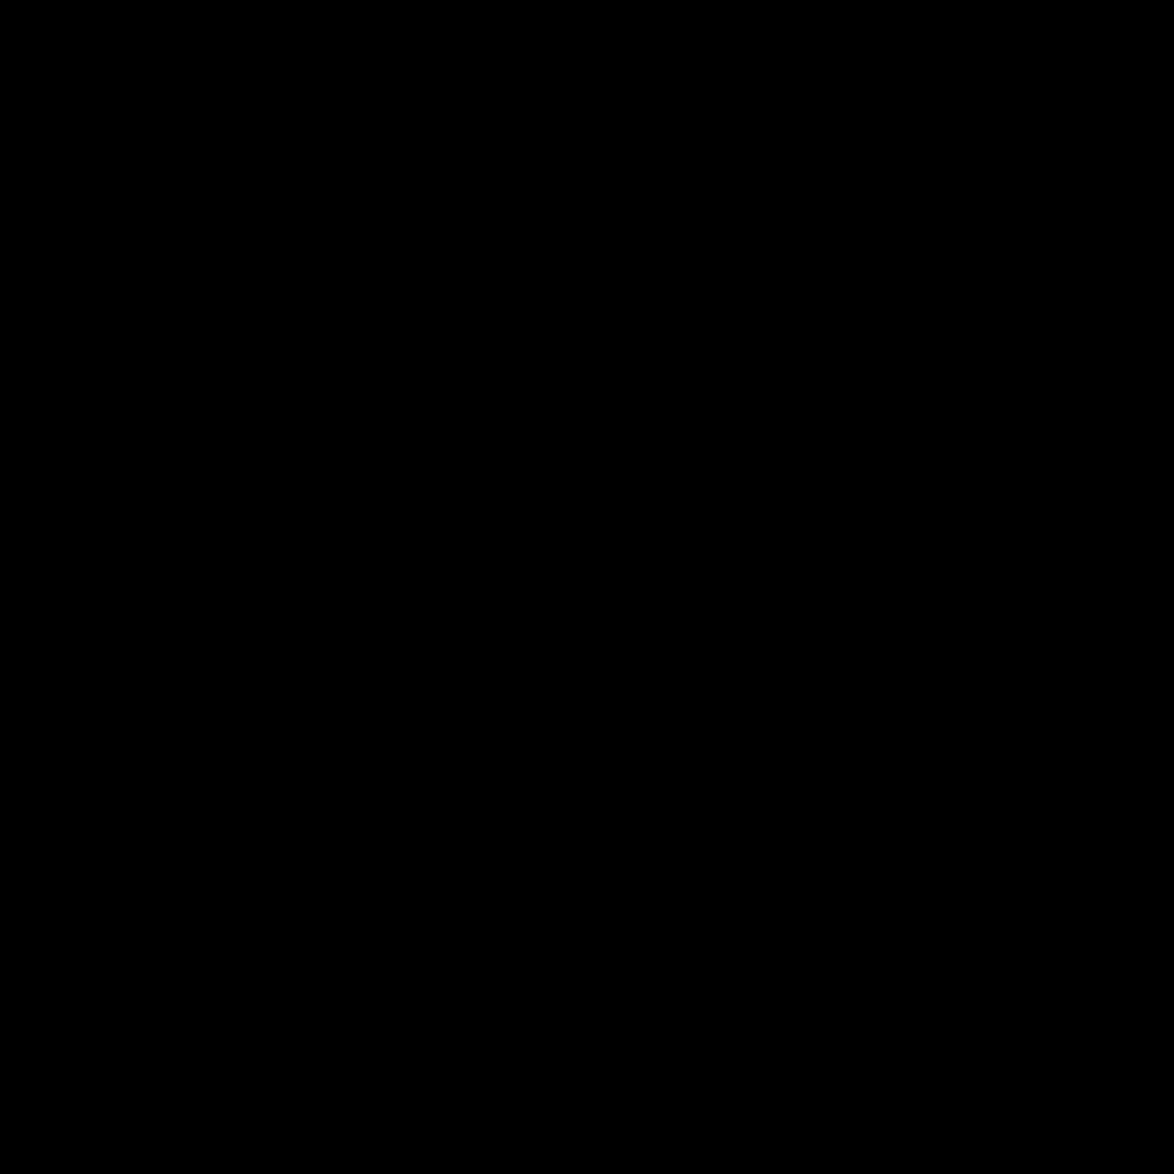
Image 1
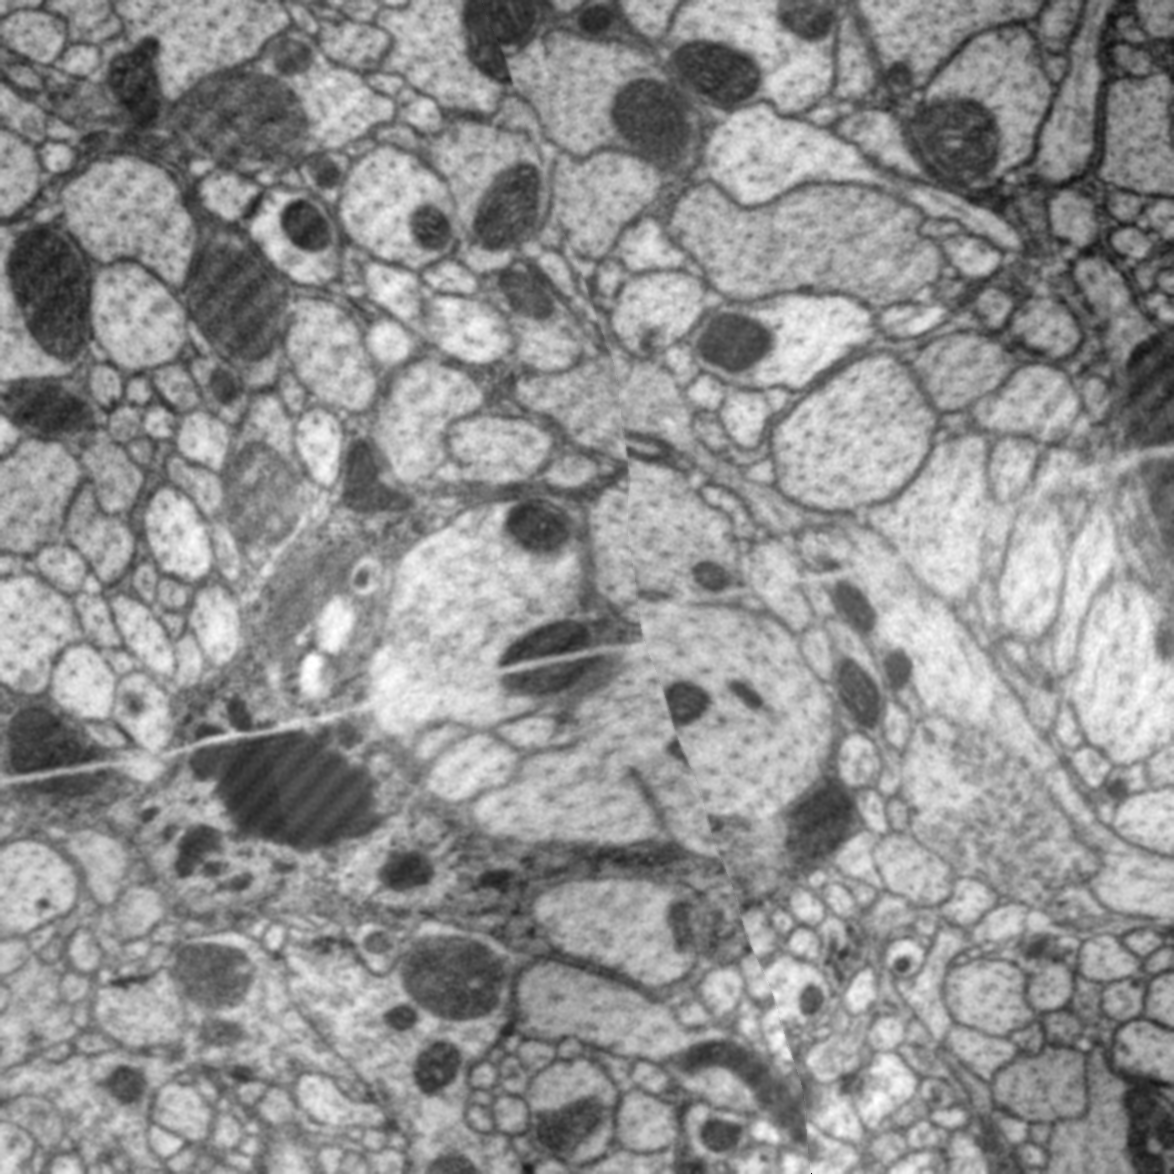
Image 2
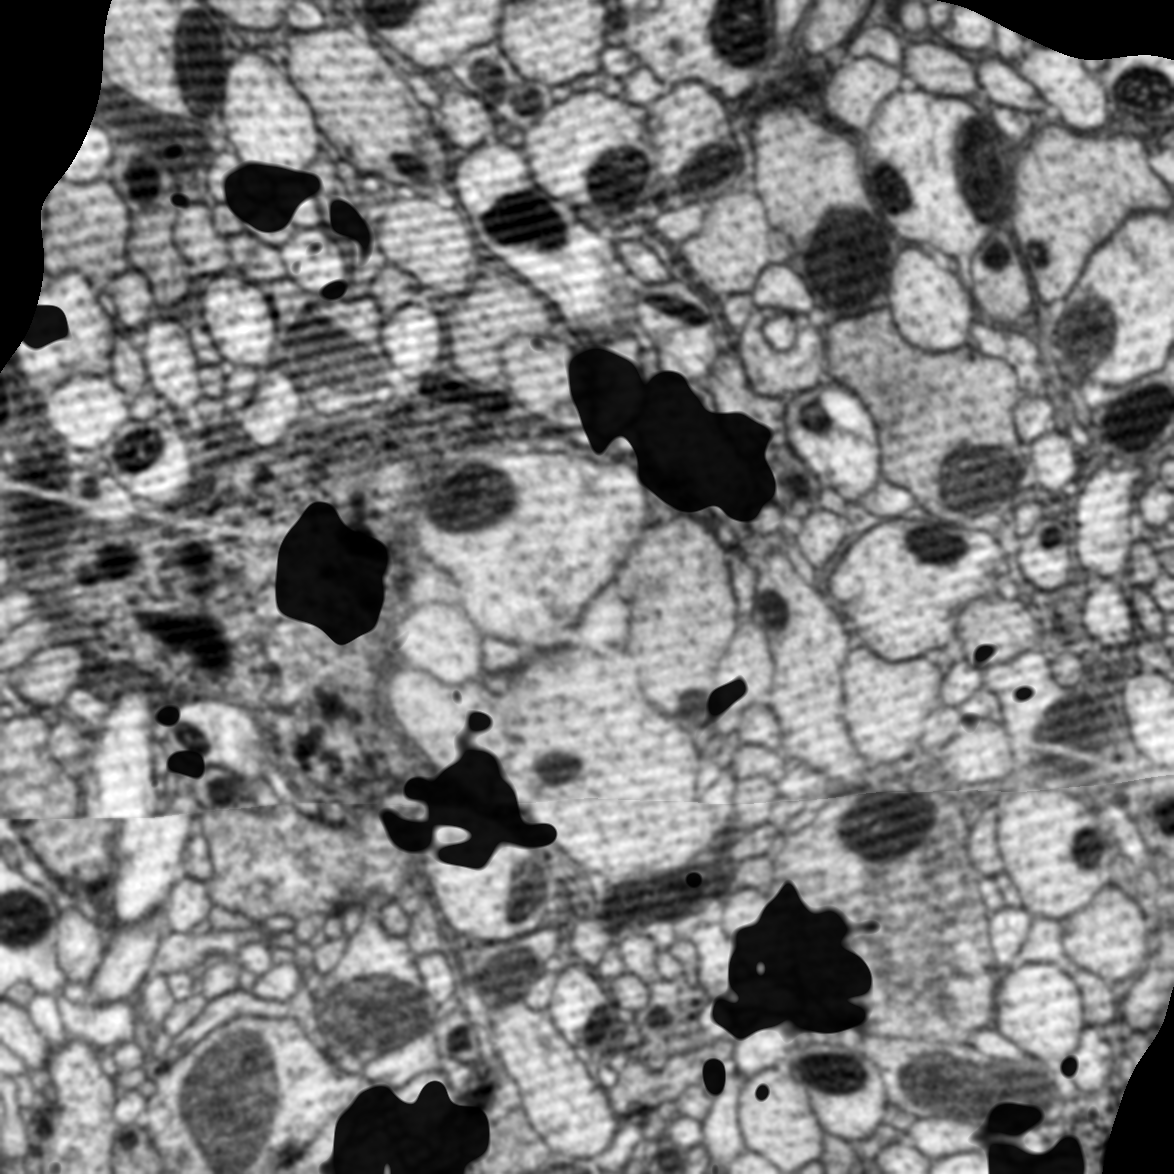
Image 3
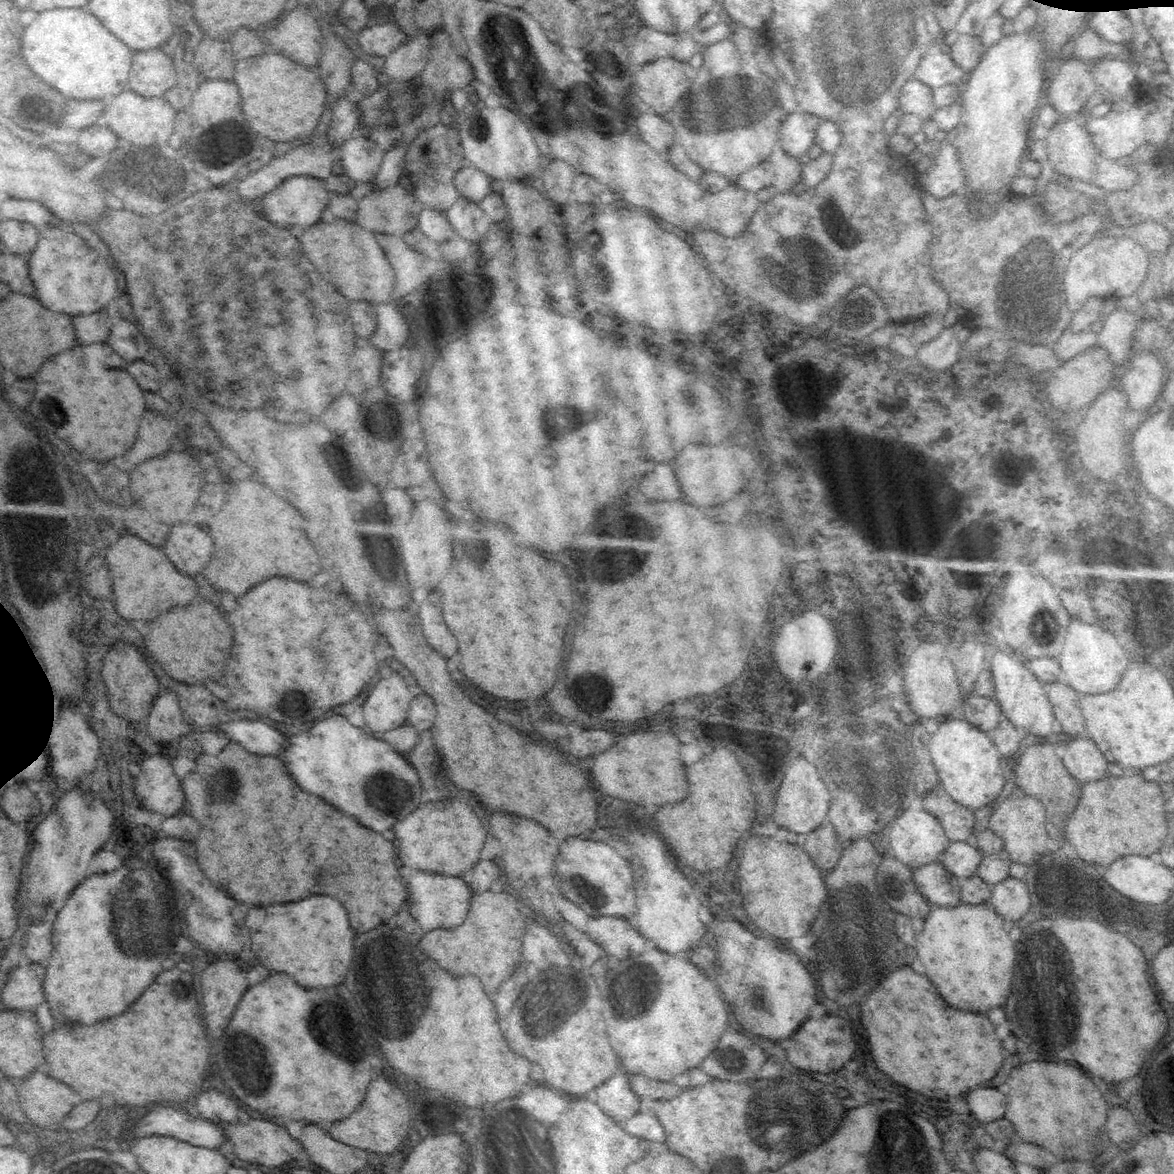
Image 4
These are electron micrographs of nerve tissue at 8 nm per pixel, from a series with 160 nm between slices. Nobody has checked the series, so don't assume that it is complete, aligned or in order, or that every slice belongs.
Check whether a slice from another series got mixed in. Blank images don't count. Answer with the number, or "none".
none

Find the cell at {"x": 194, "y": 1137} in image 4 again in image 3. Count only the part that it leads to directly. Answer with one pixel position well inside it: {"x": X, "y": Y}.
{"x": 1003, "y": 84}

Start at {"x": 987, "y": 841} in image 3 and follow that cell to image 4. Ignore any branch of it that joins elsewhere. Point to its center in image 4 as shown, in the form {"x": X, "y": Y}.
{"x": 153, "y": 437}

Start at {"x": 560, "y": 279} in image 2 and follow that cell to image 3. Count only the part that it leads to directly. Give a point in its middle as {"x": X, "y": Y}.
{"x": 676, "y": 225}

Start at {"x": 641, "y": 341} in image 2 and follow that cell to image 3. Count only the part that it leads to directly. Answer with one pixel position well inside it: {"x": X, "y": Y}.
{"x": 783, "y": 373}

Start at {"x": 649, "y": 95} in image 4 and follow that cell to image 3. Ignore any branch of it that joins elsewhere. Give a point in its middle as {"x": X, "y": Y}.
{"x": 398, "y": 1067}

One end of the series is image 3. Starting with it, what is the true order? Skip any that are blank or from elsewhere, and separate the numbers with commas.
3, 4, 2

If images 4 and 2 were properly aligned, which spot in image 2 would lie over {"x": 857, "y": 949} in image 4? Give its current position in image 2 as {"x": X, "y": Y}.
{"x": 233, "y": 292}

